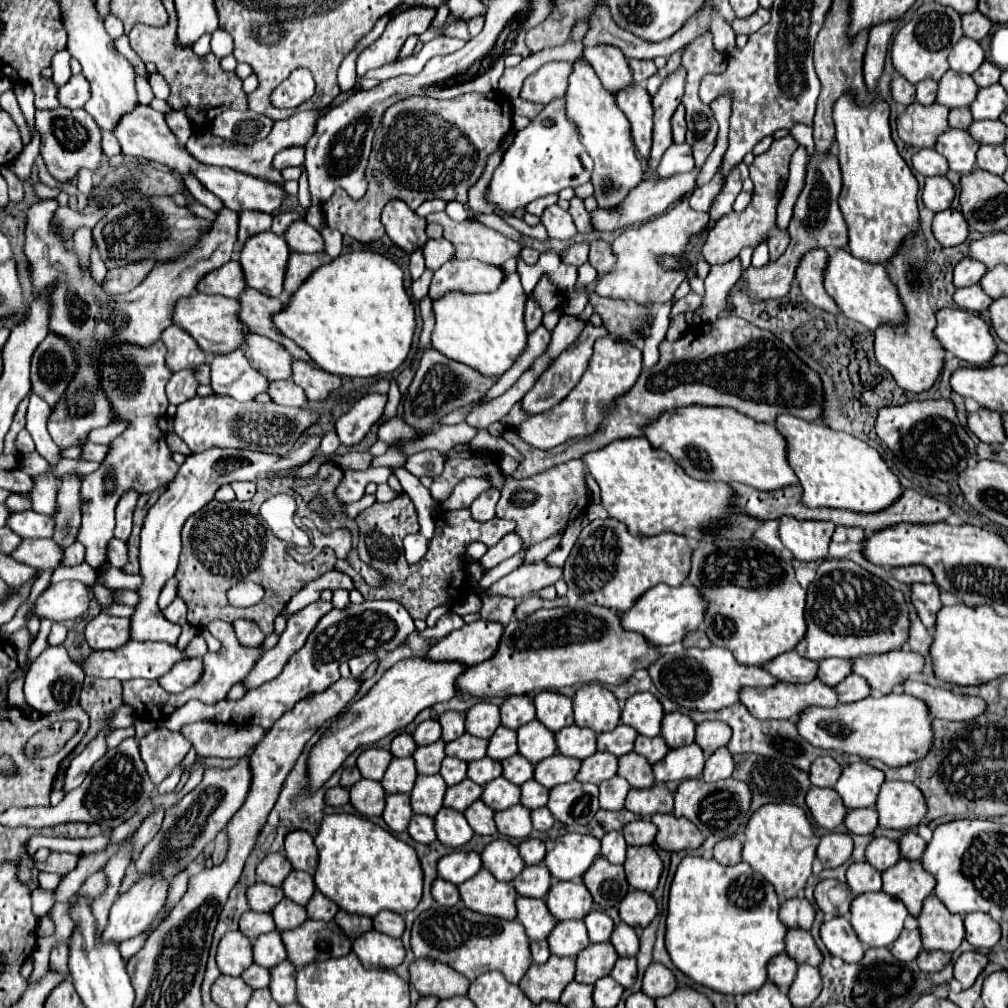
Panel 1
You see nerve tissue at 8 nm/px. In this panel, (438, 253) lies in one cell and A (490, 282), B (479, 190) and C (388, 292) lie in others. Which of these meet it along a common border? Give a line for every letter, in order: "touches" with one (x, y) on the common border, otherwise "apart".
A: touches (443, 263)
B: apart
C: apart

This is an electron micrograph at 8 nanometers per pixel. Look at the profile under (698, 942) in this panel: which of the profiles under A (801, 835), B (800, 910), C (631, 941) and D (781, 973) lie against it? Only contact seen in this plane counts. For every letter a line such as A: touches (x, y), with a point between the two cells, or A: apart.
A: touches (763, 878)
B: touches (780, 919)
C: apart
D: touches (768, 962)

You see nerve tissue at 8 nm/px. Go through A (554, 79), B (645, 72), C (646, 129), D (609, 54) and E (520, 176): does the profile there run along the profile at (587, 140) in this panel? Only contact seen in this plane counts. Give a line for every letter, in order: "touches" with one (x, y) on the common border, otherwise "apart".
A: touches (568, 78)
B: apart
C: touches (629, 122)
D: touches (600, 80)
E: touches (579, 137)

